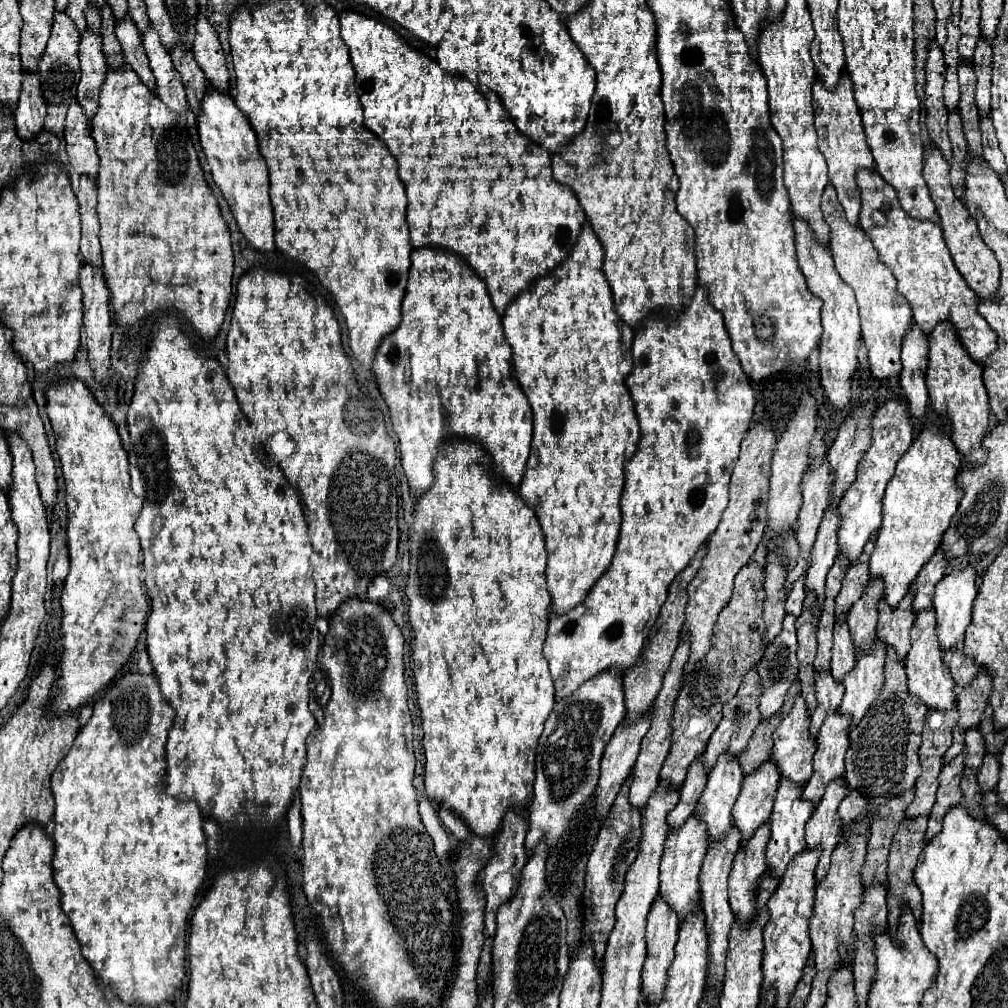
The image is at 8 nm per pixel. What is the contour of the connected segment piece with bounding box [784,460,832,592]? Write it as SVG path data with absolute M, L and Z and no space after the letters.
M822 460L818 470L808 468L804 482L802 482L802 506L798 514L798 528L796 528L796 540L800 546L798 564L790 570L786 576L784 590L790 592L792 584L808 570L810 566L810 550L816 540L816 530L822 522L822 514L830 504L830 468L828 462Z

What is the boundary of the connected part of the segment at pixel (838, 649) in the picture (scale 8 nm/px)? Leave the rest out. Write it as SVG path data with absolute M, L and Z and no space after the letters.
M840 620L834 626L834 646L832 646L832 676L836 682L842 682L844 676L856 666L856 650L850 642L848 624Z

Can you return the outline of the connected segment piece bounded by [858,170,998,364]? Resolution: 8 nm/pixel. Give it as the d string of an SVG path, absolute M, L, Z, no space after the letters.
M860 170L858 172L858 188L862 192L862 212L860 212L860 228L870 236L870 240L874 242L874 248L880 254L880 260L892 270L892 274L898 280L898 292L908 300L910 308L912 308L912 316L914 316L914 324L926 334L930 336L930 332L934 330L936 324L940 322L950 322L956 330L958 342L964 346L964 350L968 352L968 356L974 362L984 362L998 346L996 342L996 334L994 330L986 324L986 320L980 316L978 312L978 304L980 298L974 290L968 288L968 284L964 282L964 278L960 276L960 272L956 270L956 266L952 264L952 256L948 252L948 246L942 238L942 230L938 224L934 222L920 222L916 218L912 218L910 214L906 214L896 198L896 190L886 184L882 180L882 176L874 170Z

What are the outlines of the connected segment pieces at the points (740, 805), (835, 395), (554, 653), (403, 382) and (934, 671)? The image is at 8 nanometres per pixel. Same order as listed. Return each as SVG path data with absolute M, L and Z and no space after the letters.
M768 760L742 782L742 792L732 808L732 826L742 834L742 846L770 818L772 802L778 790L778 768Z
M794 218L794 232L796 232L796 252L798 252L798 264L800 264L800 270L802 274L806 276L806 284L808 284L808 290L818 296L824 306L822 306L822 328L824 328L824 334L822 334L822 342L820 342L820 384L824 388L824 394L826 398L830 400L830 404L834 406L834 410L838 412L844 412L852 406L850 398L852 398L852 378L858 370L858 344L860 344L860 318L858 318L858 306L856 306L856 300L854 300L854 292L848 284L842 282L842 278L838 276L836 268L834 268L834 260L832 260L832 252L828 246L820 246L816 240L814 240L814 234L812 230L800 220L800 218Z
M702 286L696 288L692 302L686 306L686 310L682 310L680 316L676 316L674 320L666 320L666 316L654 316L650 320L646 320L642 324L642 328L636 332L634 344L632 344L632 354L634 354L634 368L632 374L626 380L626 386L630 390L630 396L634 400L636 406L636 416L640 420L640 444L638 444L638 452L626 462L626 484L624 484L624 492L620 499L620 507L622 513L622 523L620 527L620 538L616 544L616 554L612 558L610 568L604 572L604 576L594 584L594 588L590 590L590 594L586 596L586 600L576 606L574 610L562 614L562 616L554 616L550 618L548 624L548 636L544 642L544 656L550 662L550 672L554 678L554 688L556 688L556 698L564 698L570 694L572 688L578 688L580 684L584 684L586 680L594 678L600 672L606 670L620 670L626 672L628 668L632 668L636 664L636 660L640 660L640 654L644 652L646 646L646 638L650 638L652 626L660 614L660 606L666 600L668 594L668 586L670 582L690 564L690 560L696 556L696 552L700 550L700 546L708 540L708 536L716 530L720 516L728 504L728 482L730 482L730 474L732 468L738 460L738 452L740 452L740 442L744 438L744 434L748 432L750 420L752 420L752 412L754 412L754 390L750 388L750 380L746 378L746 374L740 368L740 362L736 358L736 354L732 352L730 346L730 338L728 332L724 328L724 320L722 314L718 310L714 310L708 300L706 300L706 290Z
M418 248L412 252L412 268L402 302L402 322L382 340L372 370L378 380L378 390L390 408L392 426L400 440L400 462L416 502L434 482L434 460L440 444L452 436L482 440L482 448L490 454L494 470L512 488L518 488L524 476L532 442L532 410L512 372L512 350L504 338L500 320L486 284L464 260L436 248Z
M924 610L916 616L916 622L912 626L910 632L910 640L912 640L912 648L906 656L906 674L908 674L908 692L912 696L918 696L926 708L930 710L950 710L956 706L956 694L954 694L954 680L948 674L944 662L942 662L942 652L934 634L934 626L936 626L936 618L934 618L934 610Z

